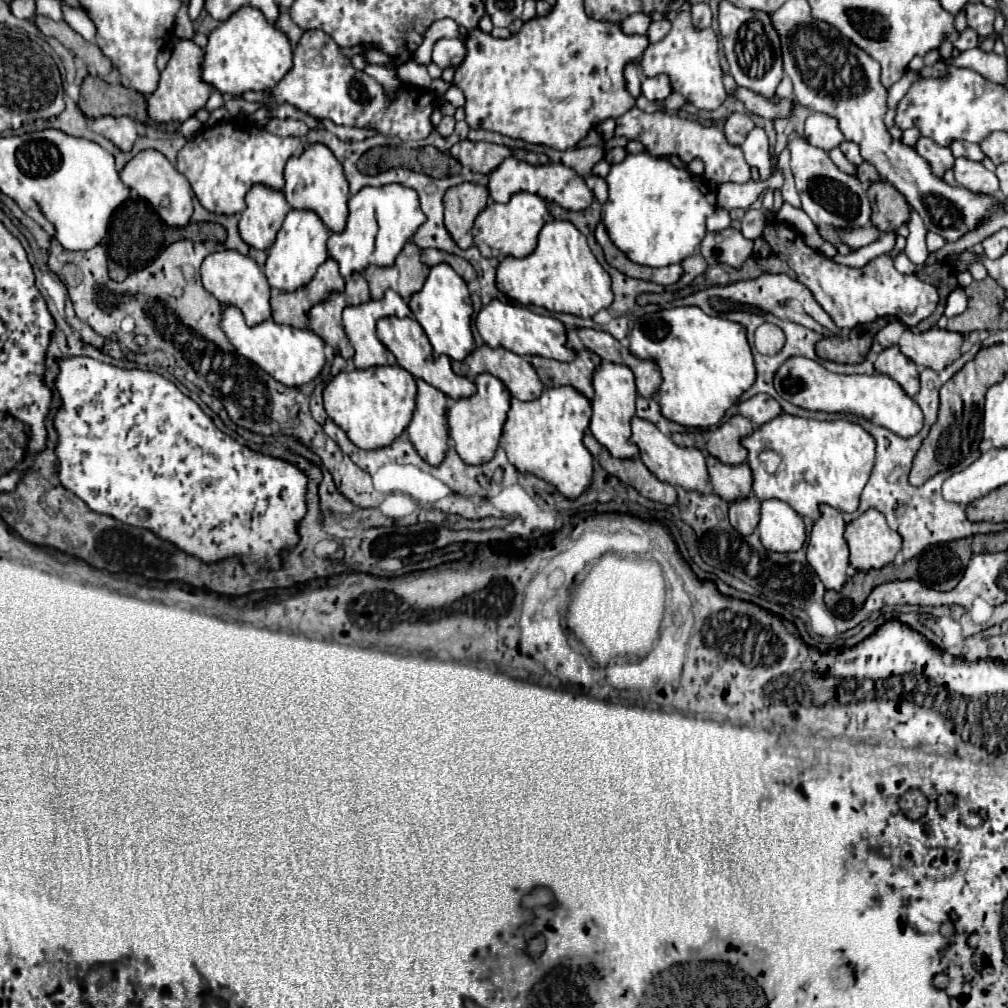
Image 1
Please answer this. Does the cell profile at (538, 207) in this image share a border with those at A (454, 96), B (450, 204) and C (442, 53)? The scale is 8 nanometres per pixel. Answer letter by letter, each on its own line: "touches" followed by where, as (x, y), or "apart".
A: apart
B: touches (474, 221)
C: apart

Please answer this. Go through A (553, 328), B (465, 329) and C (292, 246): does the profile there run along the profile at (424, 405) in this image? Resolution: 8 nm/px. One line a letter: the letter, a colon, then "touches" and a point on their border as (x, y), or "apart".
A: apart
B: apart
C: apart

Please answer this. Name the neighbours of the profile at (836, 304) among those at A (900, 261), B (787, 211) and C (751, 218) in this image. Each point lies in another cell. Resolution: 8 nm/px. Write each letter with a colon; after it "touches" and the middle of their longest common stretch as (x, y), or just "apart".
A: touches (899, 271)
B: touches (804, 241)
C: touches (764, 229)

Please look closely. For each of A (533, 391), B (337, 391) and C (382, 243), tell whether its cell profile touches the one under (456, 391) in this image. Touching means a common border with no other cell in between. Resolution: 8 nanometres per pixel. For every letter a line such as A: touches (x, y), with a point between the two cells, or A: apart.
A: touches (458, 374)
B: touches (406, 370)
C: apart

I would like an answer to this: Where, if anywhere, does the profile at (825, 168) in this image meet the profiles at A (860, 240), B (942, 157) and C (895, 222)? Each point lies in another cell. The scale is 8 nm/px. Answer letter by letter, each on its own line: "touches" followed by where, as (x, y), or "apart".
A: touches (855, 228)
B: apart
C: touches (870, 204)

